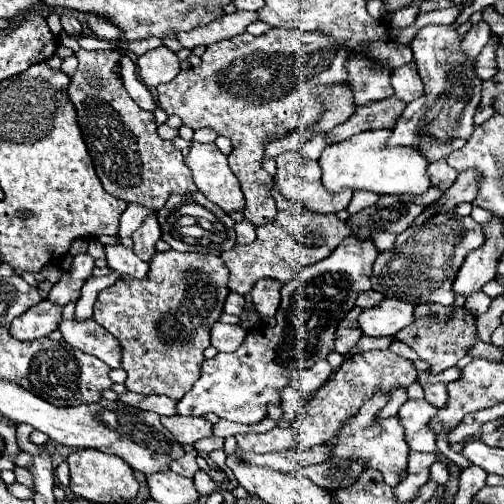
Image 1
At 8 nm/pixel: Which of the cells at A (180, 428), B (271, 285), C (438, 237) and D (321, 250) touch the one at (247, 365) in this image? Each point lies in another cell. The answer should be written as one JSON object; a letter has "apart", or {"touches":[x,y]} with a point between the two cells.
{"A":{"touches":[189,415]},"B":{"touches":[280,300]},"C":{"touches":[372,270]},"D":{"touches":[318,261]}}

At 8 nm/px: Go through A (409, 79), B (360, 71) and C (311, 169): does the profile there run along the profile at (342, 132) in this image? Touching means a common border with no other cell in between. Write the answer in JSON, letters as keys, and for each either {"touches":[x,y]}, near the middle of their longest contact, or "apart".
{"A":{"touches":[400,99]},"B":{"touches":[375,100]},"C":"apart"}

